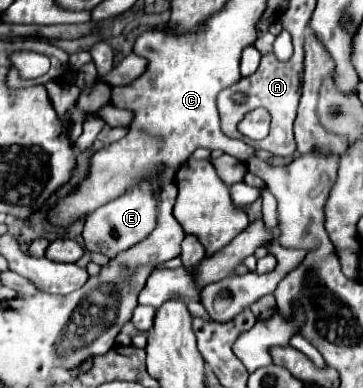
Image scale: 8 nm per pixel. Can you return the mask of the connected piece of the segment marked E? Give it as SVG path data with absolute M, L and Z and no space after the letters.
M143 181L143 185L131 187L125 195L117 197L115 201L99 207L85 219L83 229L83 241L85 249L89 253L101 253L105 257L115 257L123 249L131 249L131 245L137 245L137 241L143 241L143 237L151 235L151 229L155 227L155 215L157 215L157 197L151 189L153 185L149 181Z

